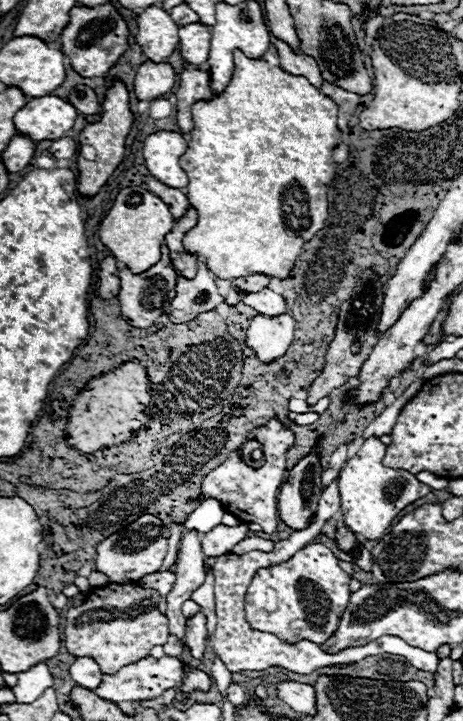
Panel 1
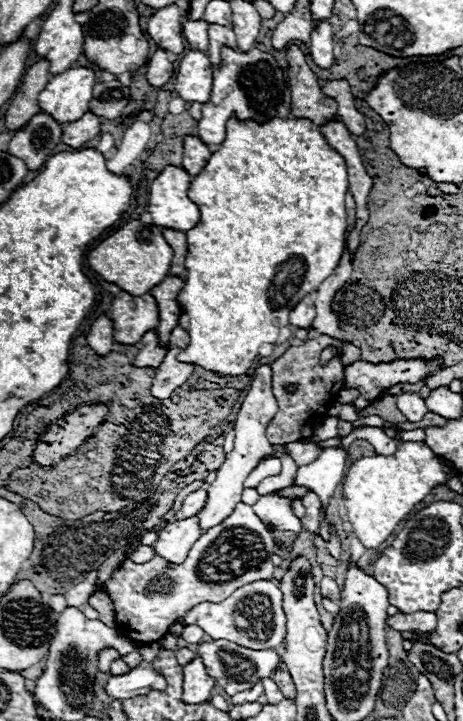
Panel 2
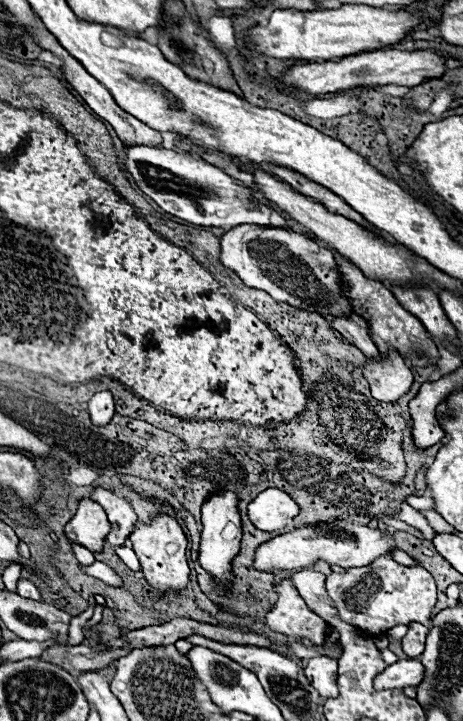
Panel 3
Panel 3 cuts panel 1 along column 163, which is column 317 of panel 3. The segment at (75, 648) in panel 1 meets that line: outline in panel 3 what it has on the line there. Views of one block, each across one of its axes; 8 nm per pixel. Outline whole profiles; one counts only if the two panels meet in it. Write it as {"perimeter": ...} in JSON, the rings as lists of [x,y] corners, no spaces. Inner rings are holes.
{"perimeter":[[[290,580],[276,584],[276,596],[272,610],[266,614],[266,624],[274,634],[286,636],[290,642],[296,642],[296,638],[308,638],[312,644],[326,642],[328,622],[312,622],[312,612],[294,612],[294,598],[298,600],[300,596],[294,596]]]}

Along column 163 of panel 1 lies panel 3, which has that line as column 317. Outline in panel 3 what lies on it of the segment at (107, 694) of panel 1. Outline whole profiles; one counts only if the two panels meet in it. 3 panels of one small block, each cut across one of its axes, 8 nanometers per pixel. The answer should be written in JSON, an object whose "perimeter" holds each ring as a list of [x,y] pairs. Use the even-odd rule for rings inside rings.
{"perimeter":[[[312,658],[306,668],[306,678],[310,680],[310,684],[316,688],[316,692],[322,698],[334,698],[338,696],[338,686],[336,686],[336,678],[338,678],[338,660],[334,658]]]}

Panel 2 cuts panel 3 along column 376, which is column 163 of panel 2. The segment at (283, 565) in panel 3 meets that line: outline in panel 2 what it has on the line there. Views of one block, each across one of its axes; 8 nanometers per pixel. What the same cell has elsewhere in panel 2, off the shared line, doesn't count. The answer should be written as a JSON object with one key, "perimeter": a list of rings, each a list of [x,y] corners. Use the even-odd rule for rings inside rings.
{"perimeter":[[[198,516],[184,518],[184,520],[174,520],[168,522],[166,528],[160,532],[154,550],[158,556],[164,556],[164,560],[182,564],[186,560],[192,544],[202,536],[200,520]]]}

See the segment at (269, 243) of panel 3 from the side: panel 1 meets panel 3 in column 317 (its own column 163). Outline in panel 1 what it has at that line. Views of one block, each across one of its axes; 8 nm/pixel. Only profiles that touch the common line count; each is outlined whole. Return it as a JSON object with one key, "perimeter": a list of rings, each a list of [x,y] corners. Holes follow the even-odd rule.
{"perimeter":[[[162,244],[160,252],[162,252],[160,260],[142,274],[132,274],[128,268],[120,270],[120,294],[118,294],[118,300],[120,300],[120,306],[122,306],[122,316],[126,318],[126,322],[130,326],[148,328],[150,324],[156,322],[156,318],[160,314],[170,312],[170,304],[176,298],[178,274],[172,268],[172,258],[170,258],[168,246]]]}

